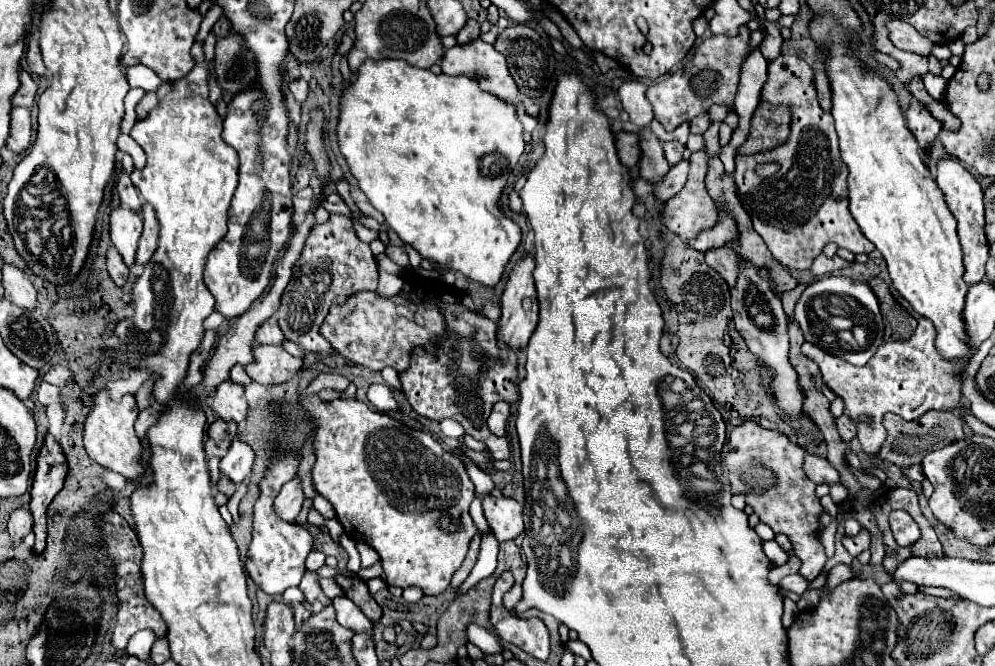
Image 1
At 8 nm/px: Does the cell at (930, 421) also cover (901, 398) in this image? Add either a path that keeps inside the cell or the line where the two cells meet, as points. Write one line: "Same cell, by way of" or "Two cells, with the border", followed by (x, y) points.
Two cells, with the border (875, 457), (887, 437), (882, 423), (886, 413), (893, 413), (910, 421), (910, 419), (920, 418), (925, 412), (932, 409), (957, 411)

